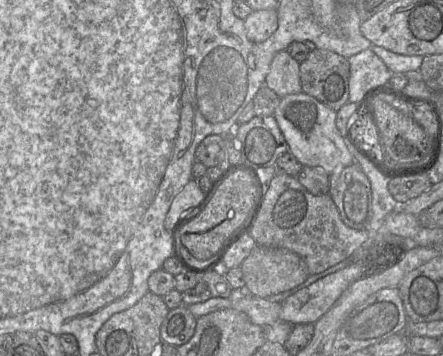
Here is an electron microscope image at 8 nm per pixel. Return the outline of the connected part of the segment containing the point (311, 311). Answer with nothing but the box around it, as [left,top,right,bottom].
[279,258,377,325]

